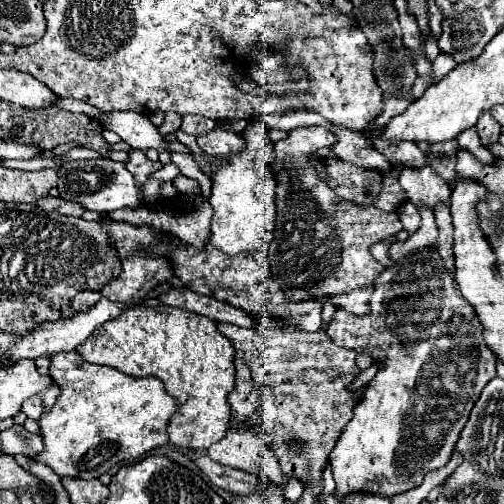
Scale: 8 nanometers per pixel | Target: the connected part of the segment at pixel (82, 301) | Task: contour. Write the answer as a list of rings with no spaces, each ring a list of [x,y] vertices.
[[[81,291],[79,295],[75,295],[75,299],[71,301],[71,307],[75,311],[89,311],[97,301],[99,301],[101,293],[99,291]]]

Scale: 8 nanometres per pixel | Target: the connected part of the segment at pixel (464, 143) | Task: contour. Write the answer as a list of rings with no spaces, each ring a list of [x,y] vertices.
[[[469,127],[469,129],[465,129],[463,133],[459,133],[457,143],[459,143],[463,149],[471,152],[475,157],[477,157],[477,159],[479,159],[479,161],[485,161],[485,163],[493,165],[495,157],[493,157],[493,153],[491,153],[491,151],[487,151],[487,147],[483,147],[483,145],[481,145],[479,135],[477,135],[475,127]]]

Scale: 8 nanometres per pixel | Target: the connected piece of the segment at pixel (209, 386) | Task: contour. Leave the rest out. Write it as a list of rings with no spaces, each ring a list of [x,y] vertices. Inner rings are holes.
[[[135,305],[123,311],[119,319],[113,319],[111,323],[103,323],[99,331],[91,333],[91,337],[79,347],[79,353],[85,361],[95,365],[109,365],[113,369],[119,369],[131,377],[147,377],[155,375],[165,383],[165,389],[169,395],[173,395],[179,401],[177,417],[173,415],[171,423],[167,425],[167,433],[171,443],[183,449],[207,449],[209,445],[221,441],[229,427],[229,403],[227,395],[235,387],[235,347],[231,339],[219,333],[217,323],[209,317],[197,315],[189,309],[179,309],[171,305],[157,305],[157,307],[145,307]]]

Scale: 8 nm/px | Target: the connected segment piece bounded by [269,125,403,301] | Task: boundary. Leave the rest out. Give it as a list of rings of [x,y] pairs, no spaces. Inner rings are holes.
[[[311,125],[293,129],[287,139],[275,143],[275,157],[291,163],[292,167],[277,175],[277,227],[275,239],[269,245],[269,265],[273,279],[281,285],[285,295],[295,301],[331,295],[343,289],[371,287],[385,271],[385,267],[373,259],[371,245],[403,229],[395,213],[339,201],[316,172],[299,172],[312,167],[309,159],[313,151],[335,145],[335,141],[333,133]],[[309,287],[315,287],[315,291],[309,291]]]

